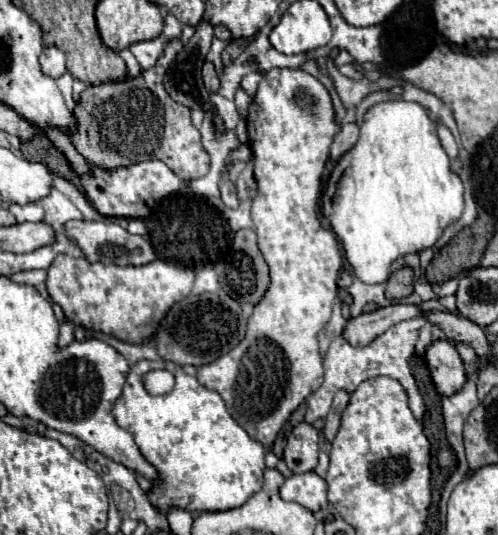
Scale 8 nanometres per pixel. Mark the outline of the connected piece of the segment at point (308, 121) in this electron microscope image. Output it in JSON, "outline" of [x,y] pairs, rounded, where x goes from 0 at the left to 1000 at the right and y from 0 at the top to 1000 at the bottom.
{"outline":[[[542,131],[542,135],[530,135],[530,146],[518,161],[518,172],[502,194],[502,206],[498,206],[498,221],[494,221],[494,232],[498,232],[498,269],[506,277],[506,292],[510,292],[510,333],[514,333],[514,344],[518,344],[518,359],[514,366],[506,370],[506,411],[514,419],[514,437],[518,437],[518,464],[542,501],[542,535],[538,535],[538,546],[526,553],[522,568],[514,568],[506,591],[498,594],[498,617],[494,617],[494,632],[474,647],[466,650],[466,658],[458,658],[454,665],[442,665],[442,673],[430,673],[426,680],[410,680],[410,688],[398,688],[394,695],[394,707],[402,710],[402,718],[410,718],[414,725],[426,725],[430,733],[442,733],[458,770],[466,770],[466,781],[486,796],[486,800],[498,800],[498,811],[510,819],[510,822],[522,822],[522,830],[530,830],[534,841],[542,841],[542,834],[550,830],[562,800],[570,796],[570,789],[582,781],[582,774],[627,736],[635,733],[635,725],[643,725],[647,710],[651,710],[651,692],[647,692],[647,665],[639,658],[639,621],[647,617],[647,609],[659,602],[663,587],[667,587],[667,568],[671,568],[671,557],[679,550],[679,512],[687,505],[687,490],[691,490],[691,479],[687,479],[687,467],[683,467],[683,456],[679,456],[679,445],[671,434],[663,434],[647,415],[643,415],[643,404],[639,404],[639,374],[643,374],[643,333],[647,333],[647,321],[651,321],[651,310],[655,310],[655,299],[659,299],[659,284],[663,284],[663,273],[667,273],[667,254],[675,254],[675,247],[683,247],[683,236],[675,232],[675,217],[671,217],[671,198],[667,198],[667,183],[659,176],[659,168],[651,164],[651,157],[631,146],[627,138],[610,135],[610,131]]]}

